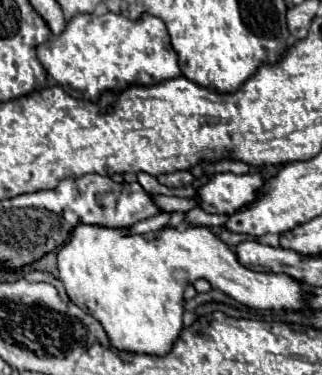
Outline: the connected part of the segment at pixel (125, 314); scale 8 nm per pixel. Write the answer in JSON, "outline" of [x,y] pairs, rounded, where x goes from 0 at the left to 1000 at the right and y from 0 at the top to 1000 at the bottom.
{"outline":[[[245,595],[227,611],[220,637],[177,669],[177,712],[214,797],[264,835],[289,840],[326,872],[351,925],[419,941],[525,941],[537,909],[556,899],[556,883],[568,872],[562,840],[575,760],[612,744],[643,744],[661,771],[686,771],[730,803],[786,824],[929,824],[941,813],[935,755],[873,728],[804,728],[755,712],[736,696],[730,669],[705,648],[668,632],[643,605],[612,600],[587,600],[568,616],[506,605],[481,616],[481,637],[450,637],[444,627],[407,627],[388,605],[314,605]]]}

